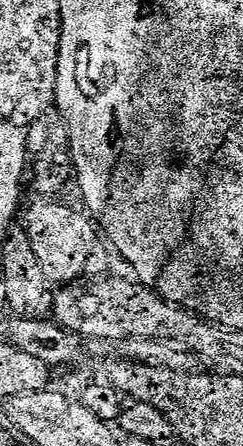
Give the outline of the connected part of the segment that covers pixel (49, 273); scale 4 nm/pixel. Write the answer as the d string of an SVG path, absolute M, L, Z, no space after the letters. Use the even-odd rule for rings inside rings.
M36 198L33 201L28 209L23 209L22 227L30 238L30 246L34 246L34 258L38 258L38 266L42 266L44 277L56 286L71 284L87 277L84 275L92 259L100 252L100 240L102 244L97 225L83 211L75 212L70 205L59 204L59 199Z

